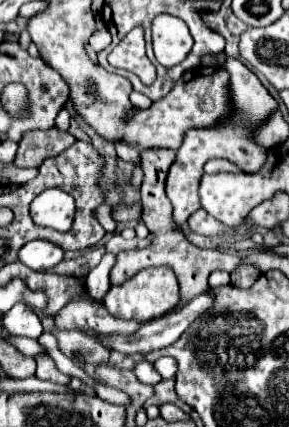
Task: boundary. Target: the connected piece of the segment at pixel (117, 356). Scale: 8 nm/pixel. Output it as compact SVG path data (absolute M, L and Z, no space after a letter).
M112 351L109 359L109 365L115 364L118 368L122 370L133 370L133 367L140 362L144 361L145 357L141 353L134 353L130 355L122 354L116 351Z

